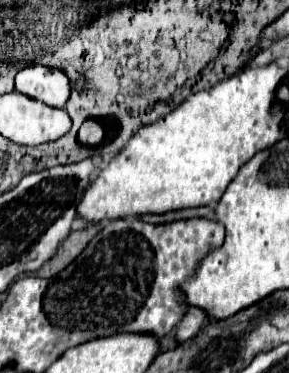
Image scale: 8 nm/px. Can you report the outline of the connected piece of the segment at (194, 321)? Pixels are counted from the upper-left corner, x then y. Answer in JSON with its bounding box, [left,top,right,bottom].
[174,307,208,343]

